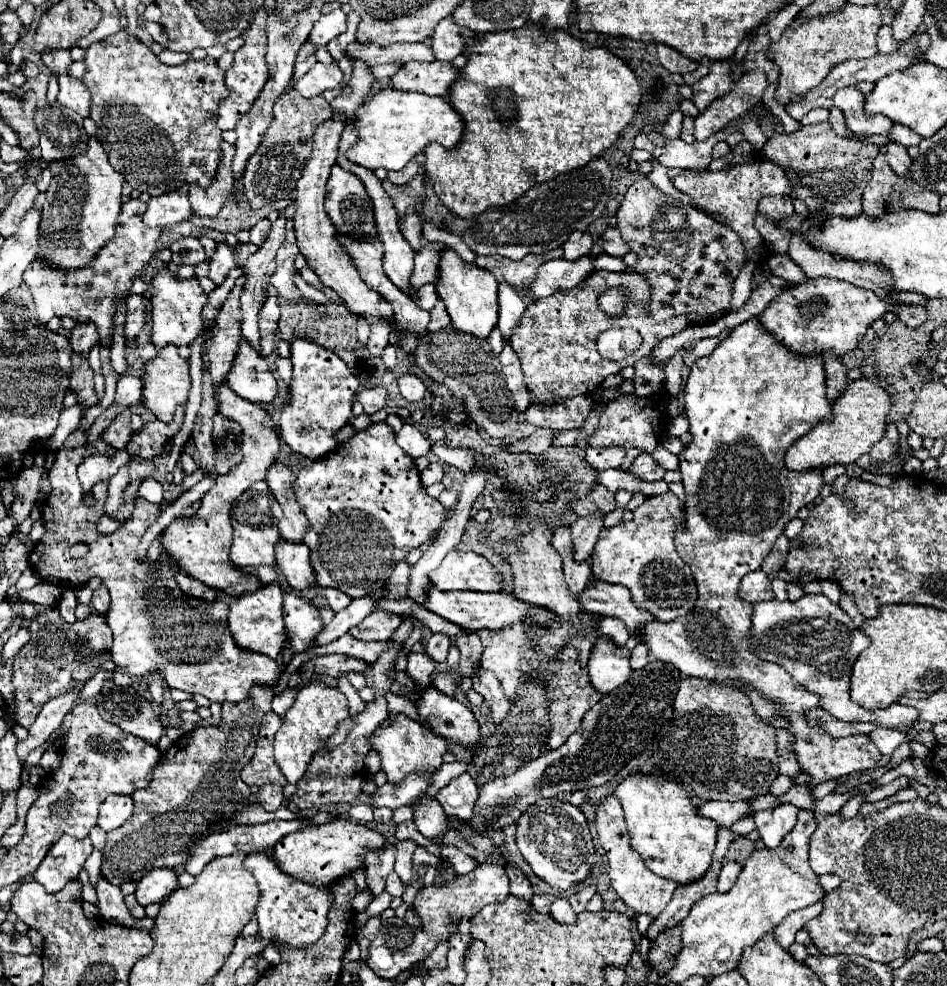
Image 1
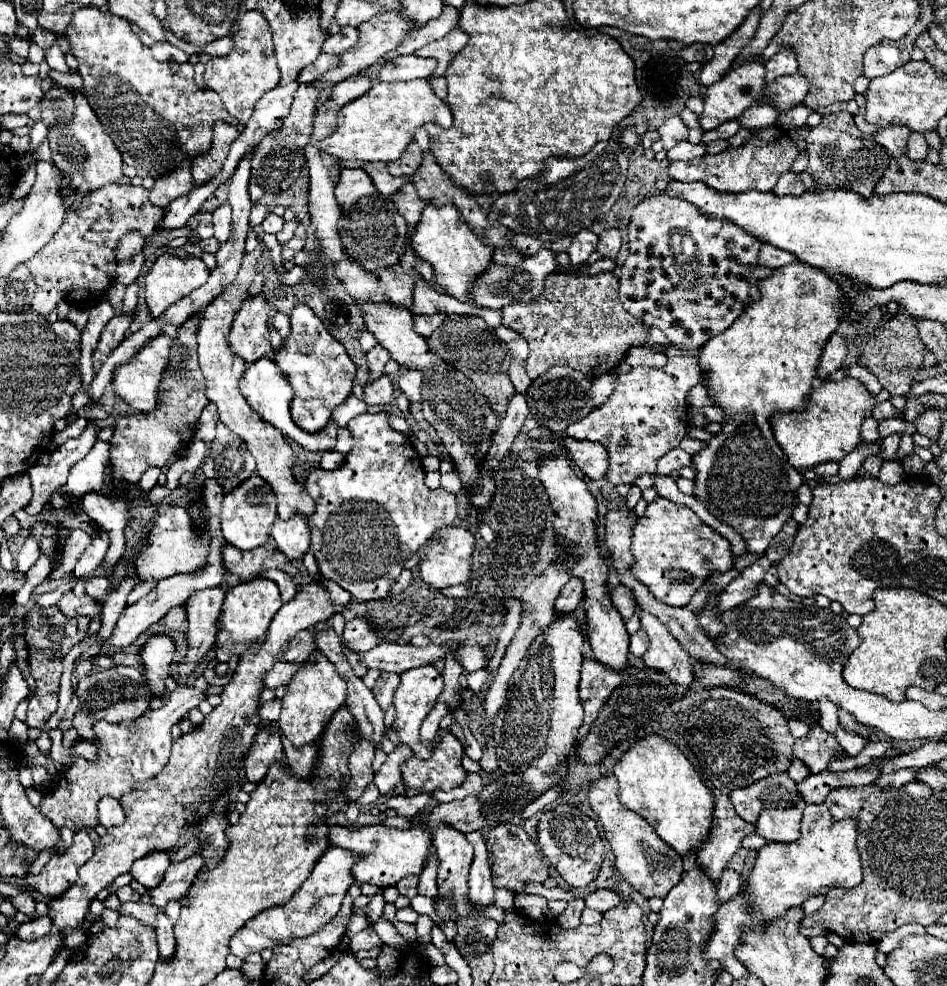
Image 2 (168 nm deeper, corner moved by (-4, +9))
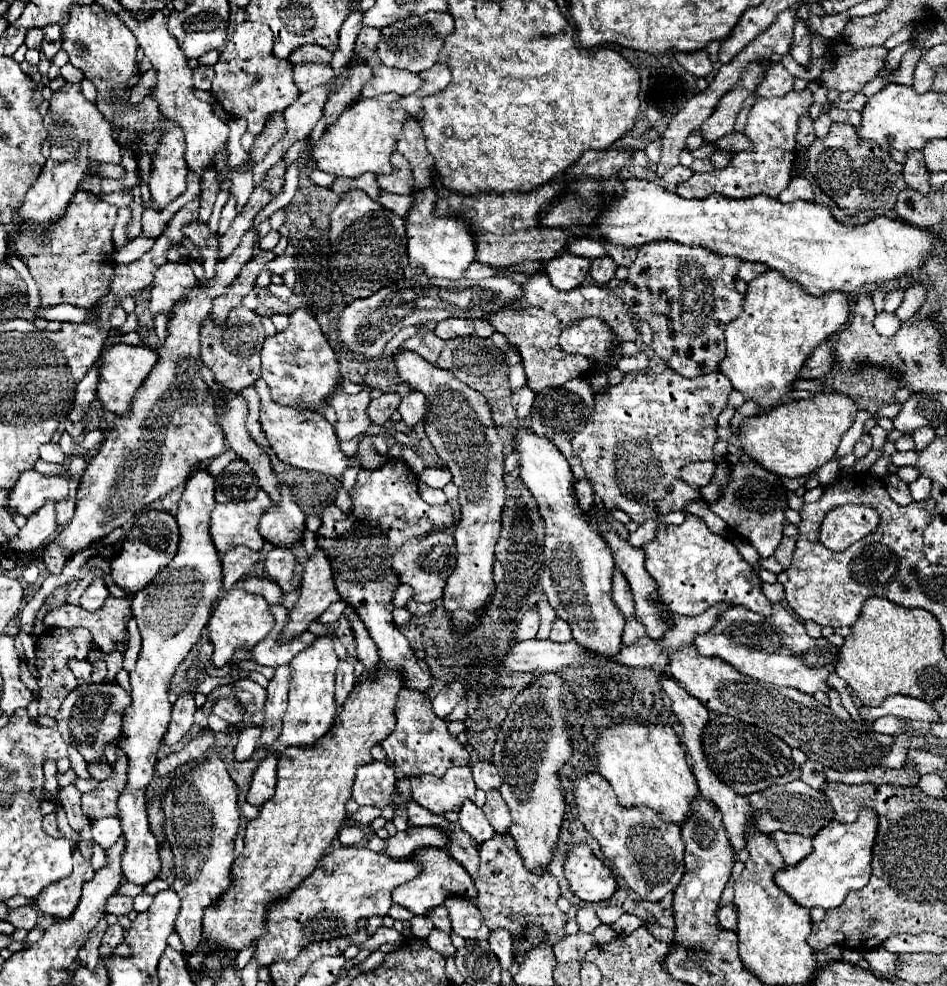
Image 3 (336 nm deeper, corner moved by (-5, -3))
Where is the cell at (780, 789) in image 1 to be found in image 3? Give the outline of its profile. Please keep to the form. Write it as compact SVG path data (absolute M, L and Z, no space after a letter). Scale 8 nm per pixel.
M805 761L801 765L801 781L811 785L813 789L821 789L825 785L825 775L823 775L823 767L817 765L815 761Z

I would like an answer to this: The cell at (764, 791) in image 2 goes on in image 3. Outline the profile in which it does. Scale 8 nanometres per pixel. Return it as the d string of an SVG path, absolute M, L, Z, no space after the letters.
M799 779L787 785L773 785L771 789L765 789L761 793L751 793L747 799L753 809L753 825L761 833L787 831L787 833L801 833L801 835L813 837L823 825L833 821L831 805L827 805L825 793L811 789Z

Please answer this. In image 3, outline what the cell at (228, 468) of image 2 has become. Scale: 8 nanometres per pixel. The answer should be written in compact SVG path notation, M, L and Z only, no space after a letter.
M233 459L219 477L215 477L215 499L217 503L243 501L257 493L259 485L253 477L251 467L243 459Z

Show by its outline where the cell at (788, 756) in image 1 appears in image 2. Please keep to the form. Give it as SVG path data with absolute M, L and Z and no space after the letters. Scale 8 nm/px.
M818 725L810 729L808 737L798 739L794 745L794 757L804 761L812 773L822 773L830 761L838 759L840 753L842 753L842 757L850 757L840 747L836 737L822 731L822 727L818 727Z

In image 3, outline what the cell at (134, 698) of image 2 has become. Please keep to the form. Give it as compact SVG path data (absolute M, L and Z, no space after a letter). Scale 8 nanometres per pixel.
M83 683L77 685L79 699L71 711L69 729L71 729L71 745L83 755L87 763L103 763L105 747L115 743L121 735L123 727L123 711L131 703L131 695L119 683Z

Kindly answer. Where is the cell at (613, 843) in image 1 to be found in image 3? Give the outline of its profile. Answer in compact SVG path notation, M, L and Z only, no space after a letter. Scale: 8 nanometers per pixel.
M599 773L583 775L575 781L575 803L581 823L595 835L601 851L625 883L645 901L661 901L667 893L675 891L685 869L683 869L683 839L675 825L659 821L651 809L621 809L611 783Z

